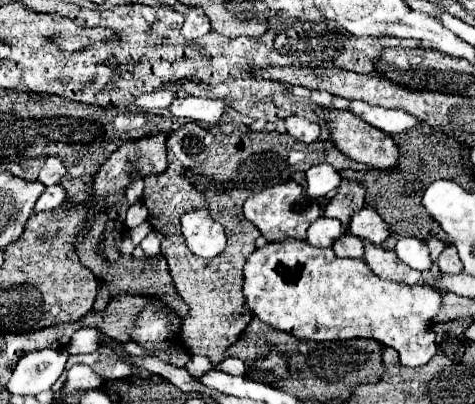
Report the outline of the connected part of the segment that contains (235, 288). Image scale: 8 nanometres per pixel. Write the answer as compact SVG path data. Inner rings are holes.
M185 123L179 129L171 131L167 137L167 155L169 155L169 167L163 173L157 175L149 175L145 179L145 191L143 191L143 205L149 209L149 217L147 221L153 225L153 229L157 229L159 233L165 235L163 241L163 255L169 263L169 271L173 277L173 285L177 289L177 293L183 297L183 301L189 307L189 315L183 319L181 325L181 341L183 345L193 353L193 355L203 355L211 361L213 369L217 369L217 365L221 361L225 361L225 351L237 341L237 337L241 335L241 331L249 325L251 317L249 313L241 313L243 309L243 263L245 259L255 251L255 239L261 235L259 229L247 221L243 217L243 203L245 199L249 199L251 195L259 193L267 187L285 183L291 179L291 165L287 163L287 155L291 149L299 149L299 171L307 171L313 165L319 163L329 163L333 165L337 171L343 169L353 169L353 171L369 171L369 165L361 165L353 159L349 159L345 153L341 153L329 139L327 141L315 141L311 145L299 143L297 139L293 139L289 133L255 133L249 127L241 125L241 123L219 123L219 125L211 125L211 127L201 127L199 123ZM193 209L207 209L211 213L211 217L223 225L225 235L227 235L227 247L221 251L221 254L211 260L199 259L195 255L191 255L191 251L185 245L185 239L181 235L179 229L179 219L183 213L193 211Z

